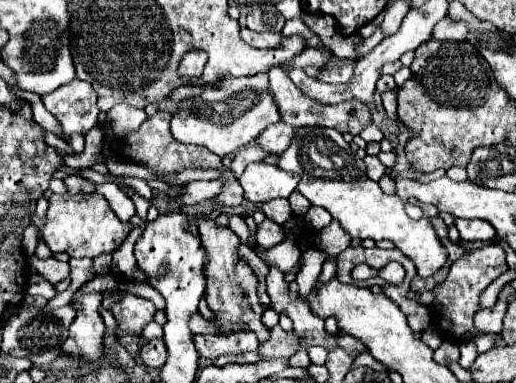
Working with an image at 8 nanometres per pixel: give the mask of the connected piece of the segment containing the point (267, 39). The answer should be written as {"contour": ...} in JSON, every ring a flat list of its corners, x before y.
{"contour":[[240,28,240,36,254,48,278,48,282,46,282,34,274,32,252,32,248,28]]}

